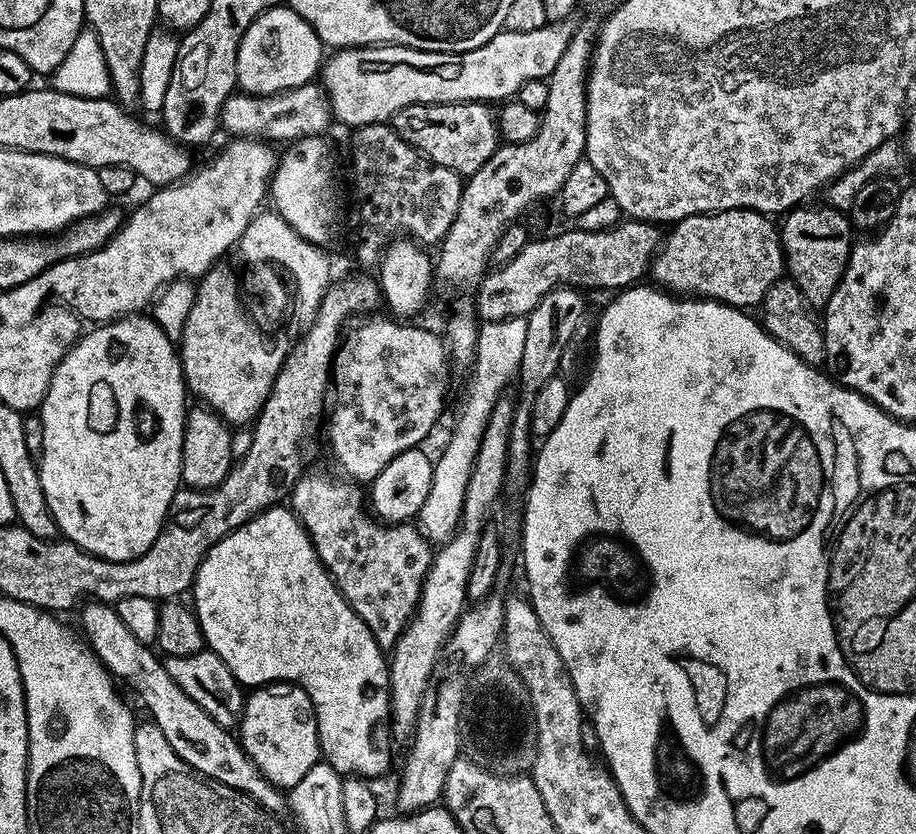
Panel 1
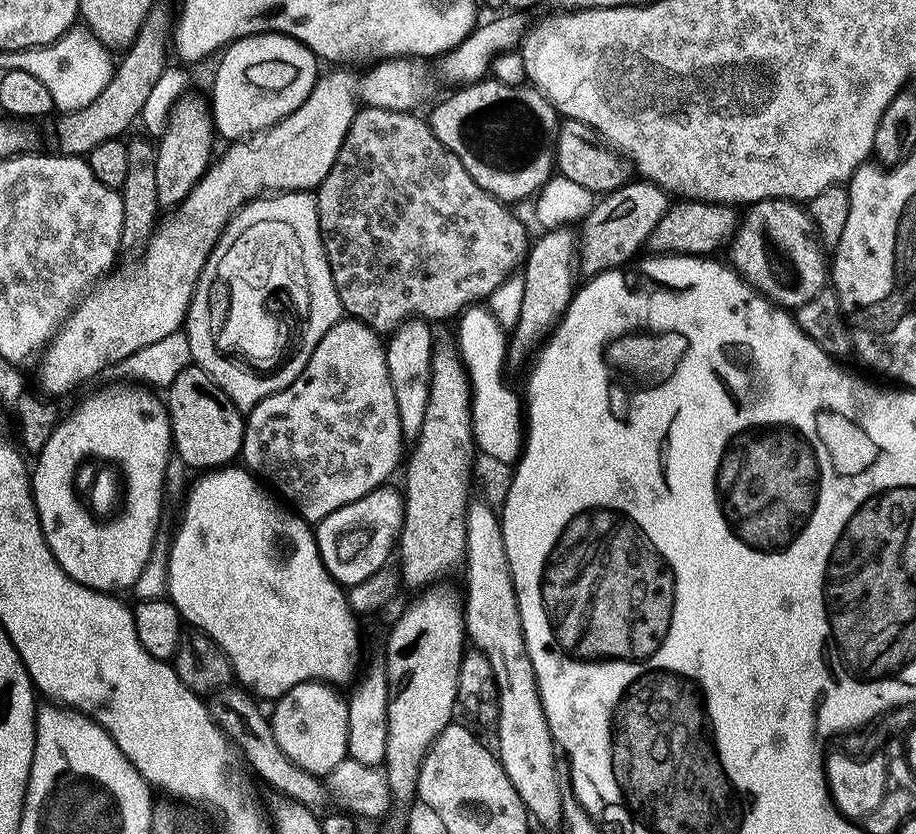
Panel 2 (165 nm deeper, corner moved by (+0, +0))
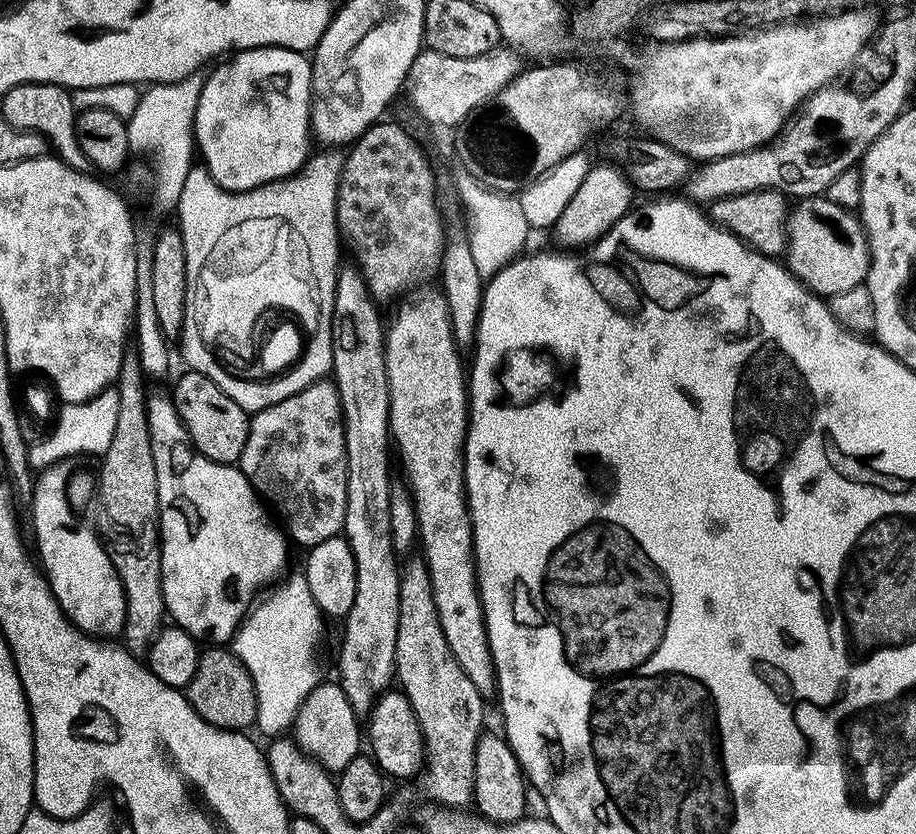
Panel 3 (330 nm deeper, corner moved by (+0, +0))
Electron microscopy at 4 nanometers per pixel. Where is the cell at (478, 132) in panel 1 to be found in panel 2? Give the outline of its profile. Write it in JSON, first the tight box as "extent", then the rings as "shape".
{"extent":[430,78,558,202],"shape":[[[491,78],[477,80],[474,84],[465,84],[457,87],[453,96],[448,96],[430,115],[430,123],[434,134],[438,138],[438,142],[442,142],[442,146],[446,146],[458,158],[458,162],[462,162],[462,166],[466,166],[466,170],[470,174],[470,178],[474,178],[474,182],[478,182],[478,186],[482,186],[482,190],[486,190],[497,200],[511,202],[511,200],[524,200],[535,197],[540,189],[548,183],[554,172],[554,149],[556,146],[556,129],[558,127],[558,113],[556,107],[551,104],[548,99],[536,91],[531,86],[506,86],[502,82]]]}

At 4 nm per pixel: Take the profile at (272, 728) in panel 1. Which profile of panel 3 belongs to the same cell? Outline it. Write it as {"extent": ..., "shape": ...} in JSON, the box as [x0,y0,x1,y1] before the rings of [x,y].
{"extent":[294,683,362,774],"shape":[[[317,683],[306,702],[302,702],[296,715],[294,739],[307,756],[311,756],[322,767],[327,768],[329,773],[339,774],[343,768],[350,766],[355,756],[361,755],[362,724],[356,711],[350,706],[350,698],[346,698],[339,683],[324,683]]]}

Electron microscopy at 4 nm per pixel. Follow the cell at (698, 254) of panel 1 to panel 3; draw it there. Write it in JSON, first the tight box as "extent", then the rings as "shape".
{"extent":[786,194,872,298],"shape":[[[824,194],[797,199],[788,213],[788,235],[786,267],[817,296],[831,298],[867,281],[872,252],[855,211],[830,202]]]}

